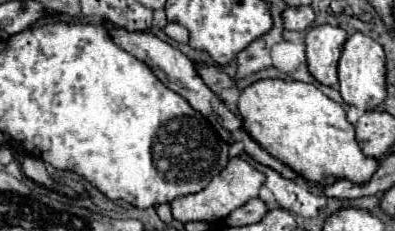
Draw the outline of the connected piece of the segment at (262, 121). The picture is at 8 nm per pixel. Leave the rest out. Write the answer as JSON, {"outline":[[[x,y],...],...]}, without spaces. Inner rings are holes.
{"outline":[[[260,79],[240,93],[238,113],[244,131],[306,181],[328,185],[336,179],[350,179],[352,183],[364,183],[378,167],[376,159],[362,155],[354,139],[354,127],[346,121],[346,111],[312,83]]]}

